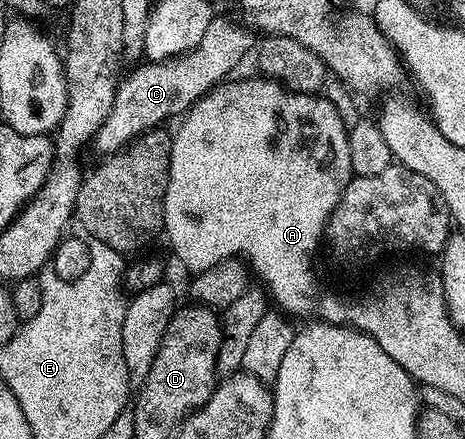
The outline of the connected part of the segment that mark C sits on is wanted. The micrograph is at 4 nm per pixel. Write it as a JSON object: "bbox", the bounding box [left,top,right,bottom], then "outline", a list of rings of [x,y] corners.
{"bbox":[93,18,257,154],"outline":[[[212,18],[205,30],[205,38],[201,38],[193,50],[183,56],[174,56],[171,60],[143,62],[129,76],[124,75],[115,90],[113,110],[109,110],[109,118],[105,118],[101,130],[97,130],[93,148],[105,152],[103,154],[121,152],[148,130],[166,125],[166,120],[171,120],[174,116],[182,117],[201,97],[224,83],[232,75],[230,72],[250,52],[252,55],[257,44],[252,29],[238,19],[235,20]]]}

